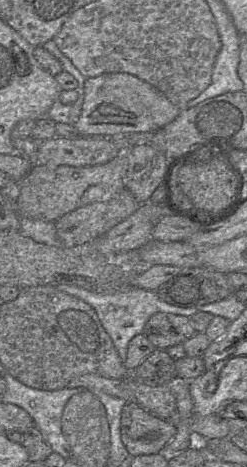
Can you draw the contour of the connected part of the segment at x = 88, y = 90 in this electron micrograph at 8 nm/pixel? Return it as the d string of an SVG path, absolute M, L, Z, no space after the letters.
M103 73L84 82L82 112L74 123L80 136L124 135L138 132L155 132L180 113L162 92L150 83L129 73Z

